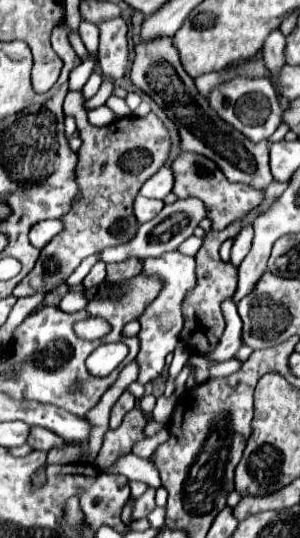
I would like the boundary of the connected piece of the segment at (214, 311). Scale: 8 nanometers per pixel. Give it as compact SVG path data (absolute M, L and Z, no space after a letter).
M244 218L244 220L238 220L230 226L226 226L224 230L208 232L204 236L204 242L202 242L200 250L194 256L194 260L196 260L196 286L184 298L184 304L182 304L184 328L180 332L180 340L186 344L186 348L192 354L206 356L220 344L222 332L226 328L226 320L224 320L224 314L222 314L222 302L228 300L236 290L236 266L222 262L220 256L218 256L218 248L224 240L236 236L244 226L252 224L254 220L256 218Z

